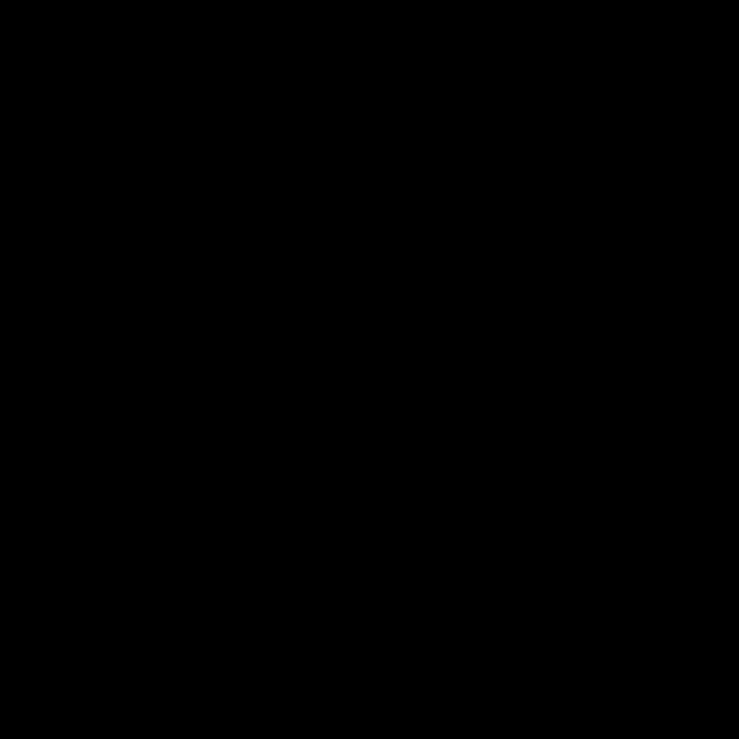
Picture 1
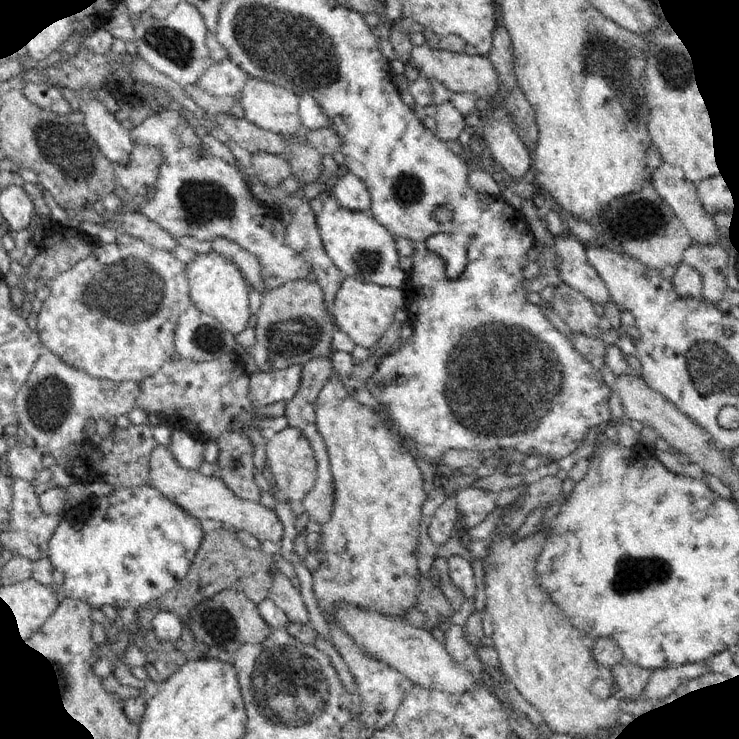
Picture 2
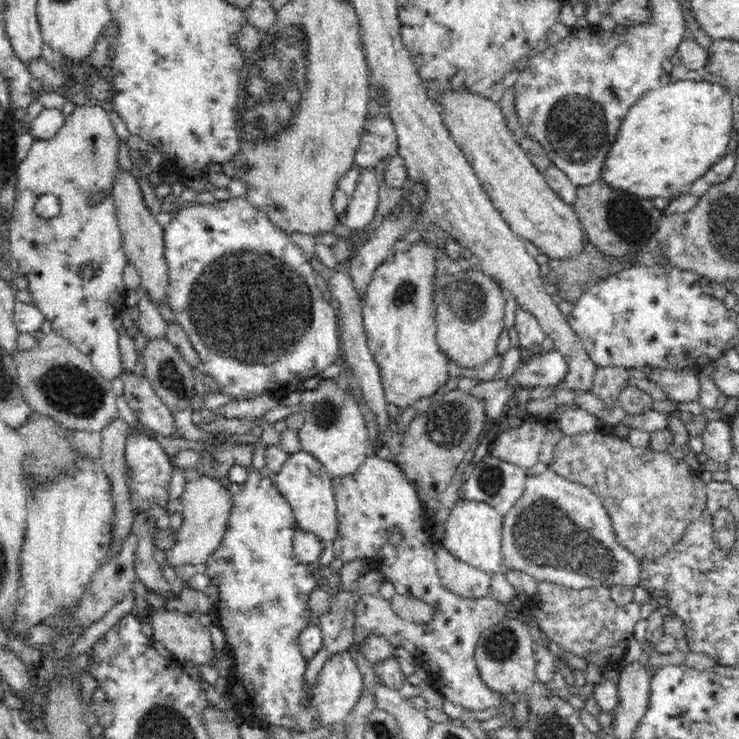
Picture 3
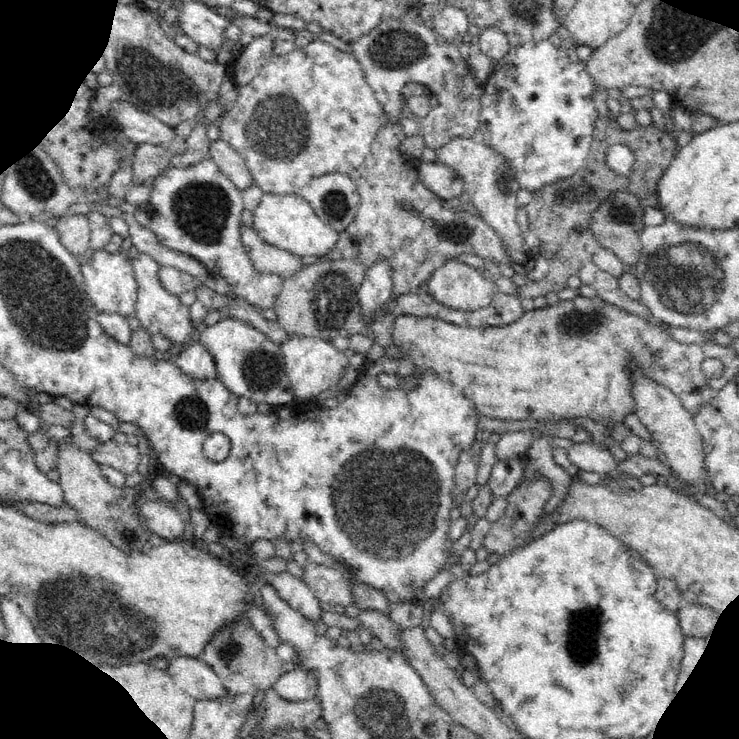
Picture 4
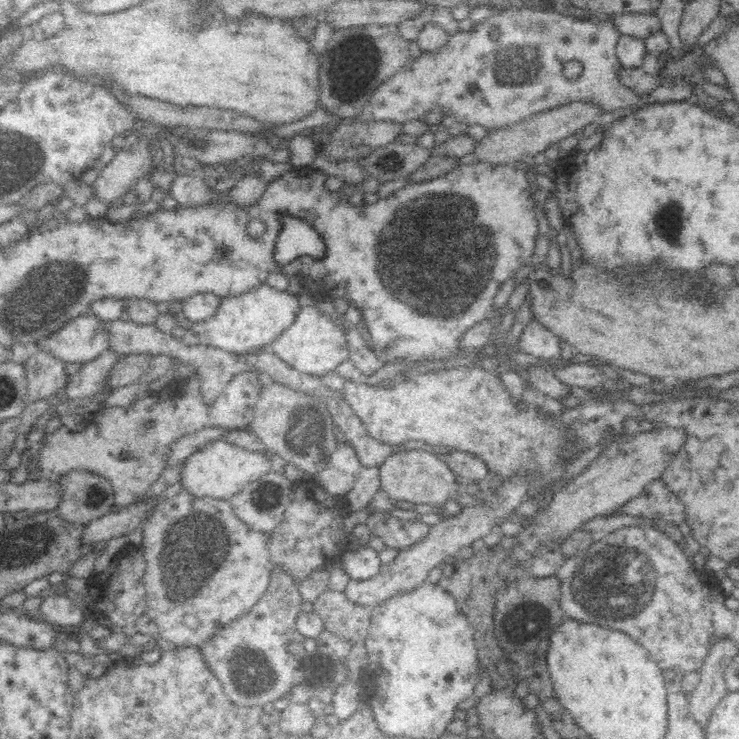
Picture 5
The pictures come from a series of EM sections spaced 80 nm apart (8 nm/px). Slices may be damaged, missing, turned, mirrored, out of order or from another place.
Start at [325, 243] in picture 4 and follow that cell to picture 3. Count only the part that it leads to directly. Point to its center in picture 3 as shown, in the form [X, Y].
[473, 531]

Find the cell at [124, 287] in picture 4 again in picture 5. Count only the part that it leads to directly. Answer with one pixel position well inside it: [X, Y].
[85, 339]

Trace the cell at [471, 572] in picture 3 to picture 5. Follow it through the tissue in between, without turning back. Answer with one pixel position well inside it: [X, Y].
[185, 447]

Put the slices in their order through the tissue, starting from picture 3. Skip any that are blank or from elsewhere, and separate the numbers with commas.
3, 5, 2, 4

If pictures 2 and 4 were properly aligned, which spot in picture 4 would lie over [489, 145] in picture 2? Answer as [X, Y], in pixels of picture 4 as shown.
[148, 496]

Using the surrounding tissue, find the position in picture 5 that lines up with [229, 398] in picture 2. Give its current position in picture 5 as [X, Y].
[332, 508]

